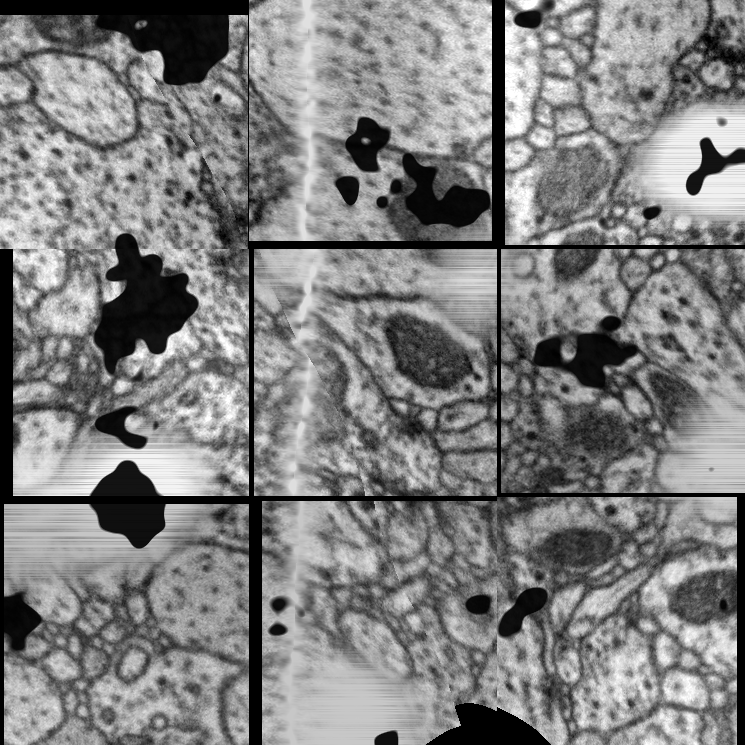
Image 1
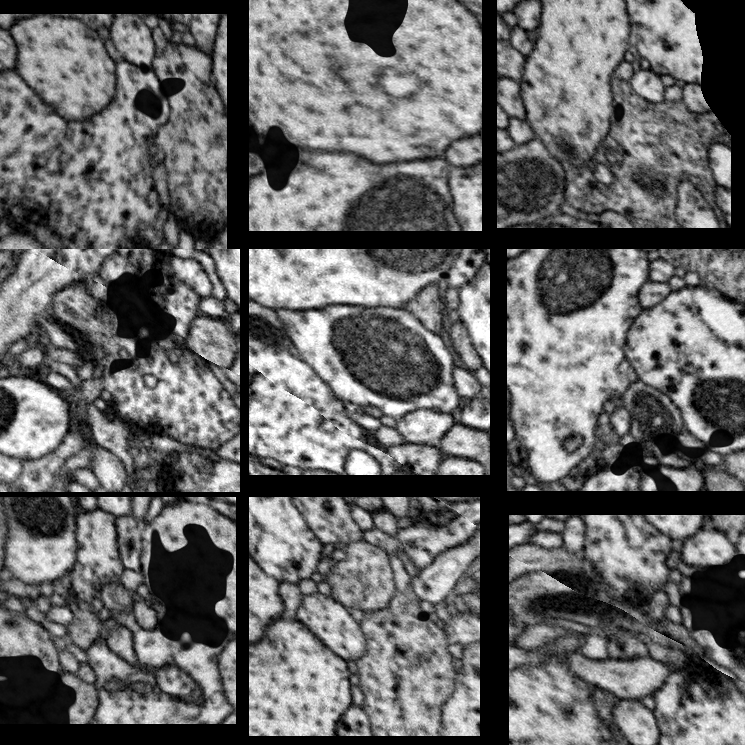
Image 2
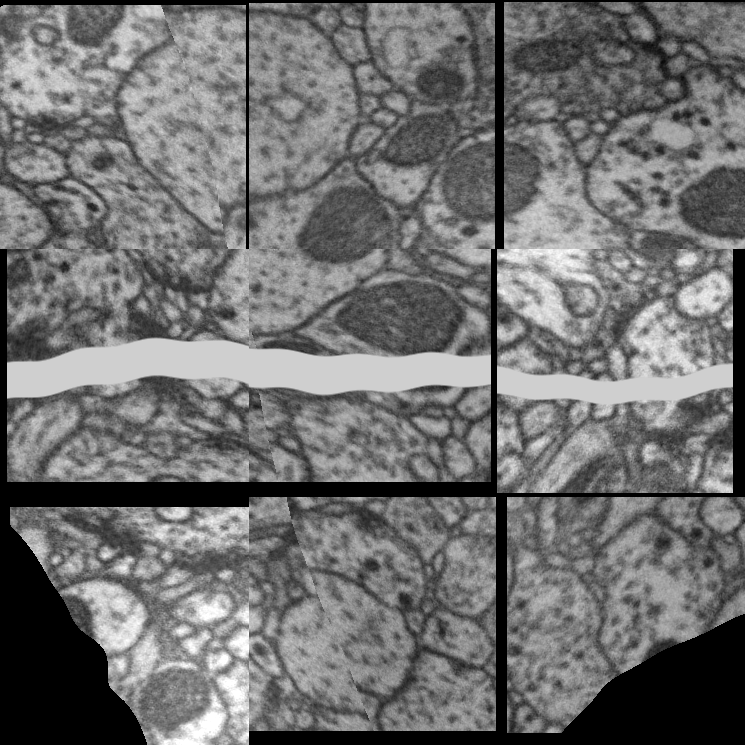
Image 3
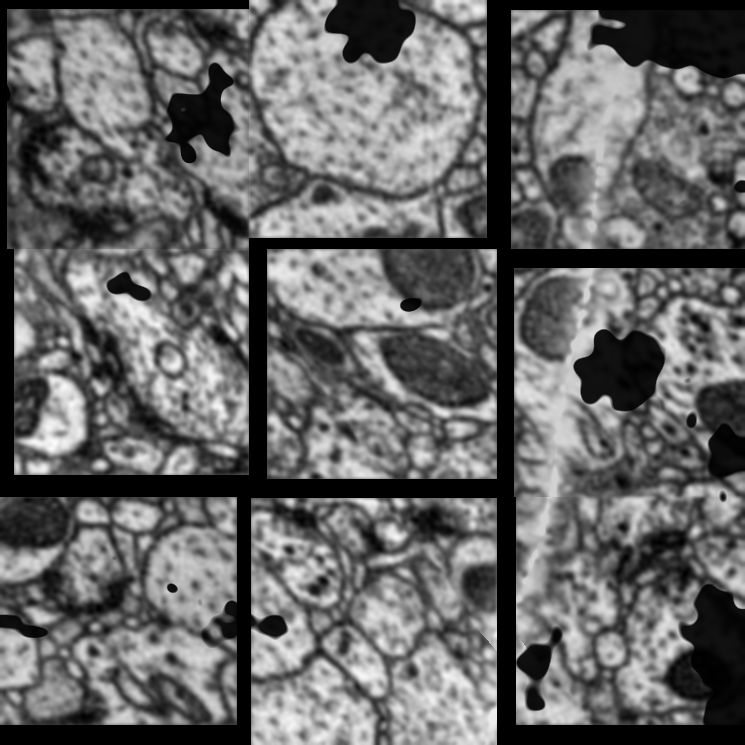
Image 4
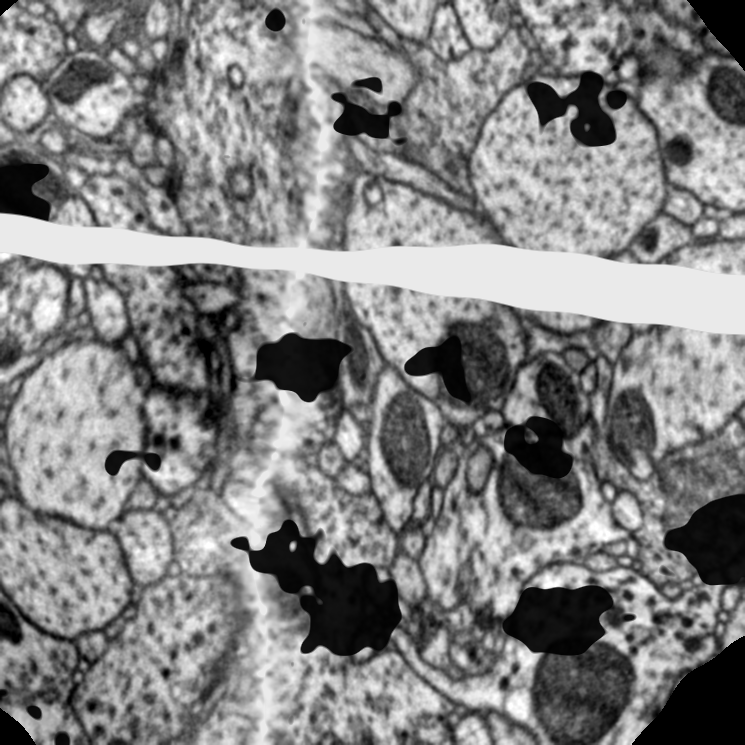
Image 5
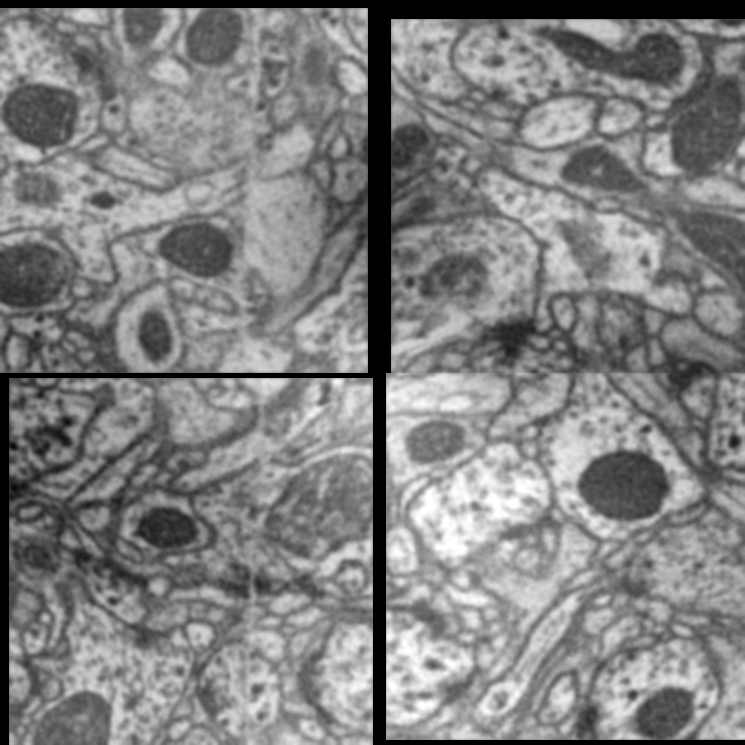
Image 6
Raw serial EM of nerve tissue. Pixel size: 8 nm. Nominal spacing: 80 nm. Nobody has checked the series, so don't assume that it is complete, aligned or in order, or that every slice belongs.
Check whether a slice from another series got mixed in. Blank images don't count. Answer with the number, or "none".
6

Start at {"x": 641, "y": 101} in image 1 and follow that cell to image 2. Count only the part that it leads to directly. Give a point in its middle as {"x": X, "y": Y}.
{"x": 584, "y": 21}

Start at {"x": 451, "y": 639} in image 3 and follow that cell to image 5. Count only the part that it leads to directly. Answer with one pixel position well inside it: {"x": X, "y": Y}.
{"x": 144, "y": 537}

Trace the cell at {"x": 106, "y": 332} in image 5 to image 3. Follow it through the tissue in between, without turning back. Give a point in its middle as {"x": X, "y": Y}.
{"x": 247, "y": 644}

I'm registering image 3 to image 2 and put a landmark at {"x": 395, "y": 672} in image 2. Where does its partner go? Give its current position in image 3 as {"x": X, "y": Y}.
{"x": 538, "y": 648}

